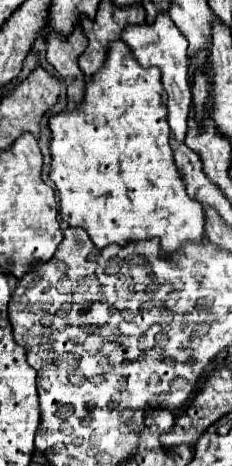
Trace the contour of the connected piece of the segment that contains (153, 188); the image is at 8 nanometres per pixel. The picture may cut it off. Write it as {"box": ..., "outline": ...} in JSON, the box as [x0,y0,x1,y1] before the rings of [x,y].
{"box":[48,41,206,255],"outline":[[[116,41],[116,45],[112,45],[112,53],[108,55],[108,61],[104,63],[104,69],[100,69],[100,73],[96,73],[96,77],[92,77],[92,81],[88,81],[86,93],[84,93],[84,103],[80,107],[66,109],[66,111],[50,117],[48,125],[50,125],[50,131],[52,131],[52,141],[50,141],[50,153],[52,153],[50,179],[54,181],[54,187],[60,193],[60,217],[62,217],[62,221],[66,225],[84,229],[98,249],[104,249],[104,247],[108,247],[112,243],[124,247],[128,243],[160,239],[160,251],[168,255],[168,253],[180,251],[190,241],[204,241],[204,237],[206,237],[206,233],[204,233],[204,217],[206,217],[204,207],[198,201],[192,201],[186,195],[186,187],[184,187],[180,169],[176,167],[174,157],[172,157],[170,127],[166,123],[166,91],[164,91],[164,87],[160,83],[160,71],[156,67],[154,69],[144,69],[144,67],[136,65],[136,59],[132,57],[132,53],[130,53],[128,45],[124,45],[124,41]]]}

